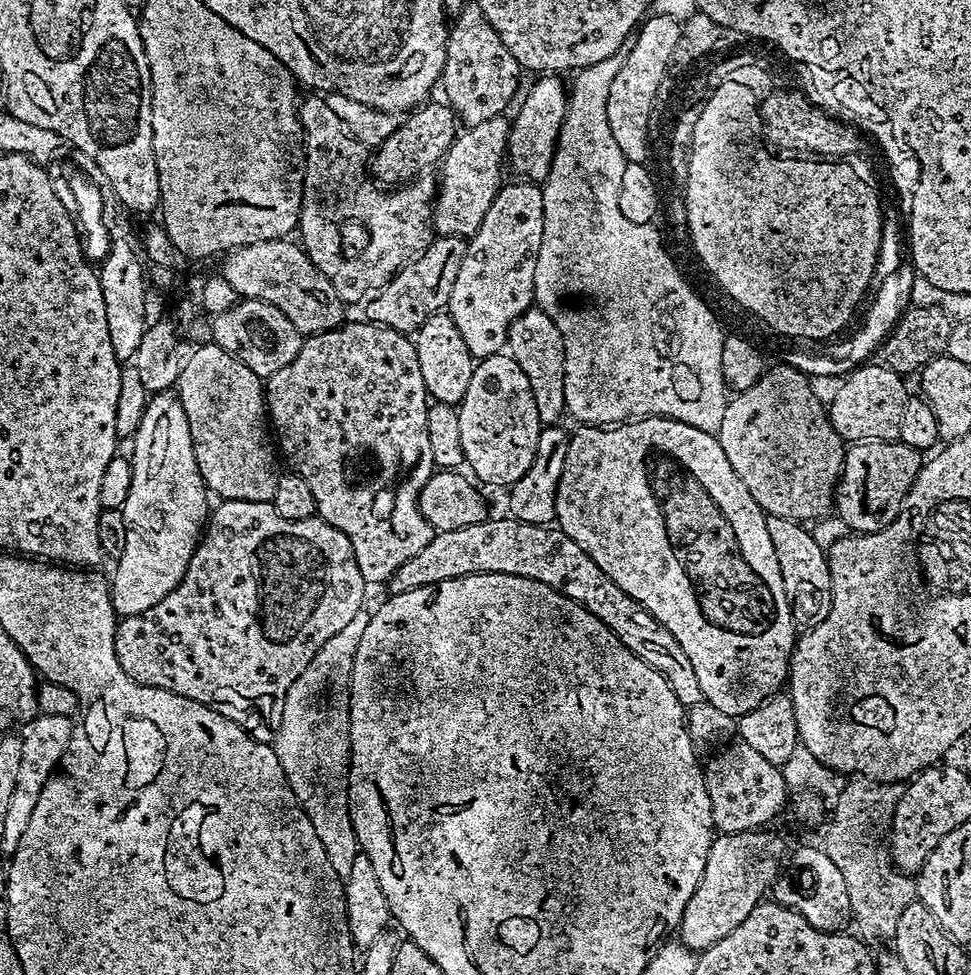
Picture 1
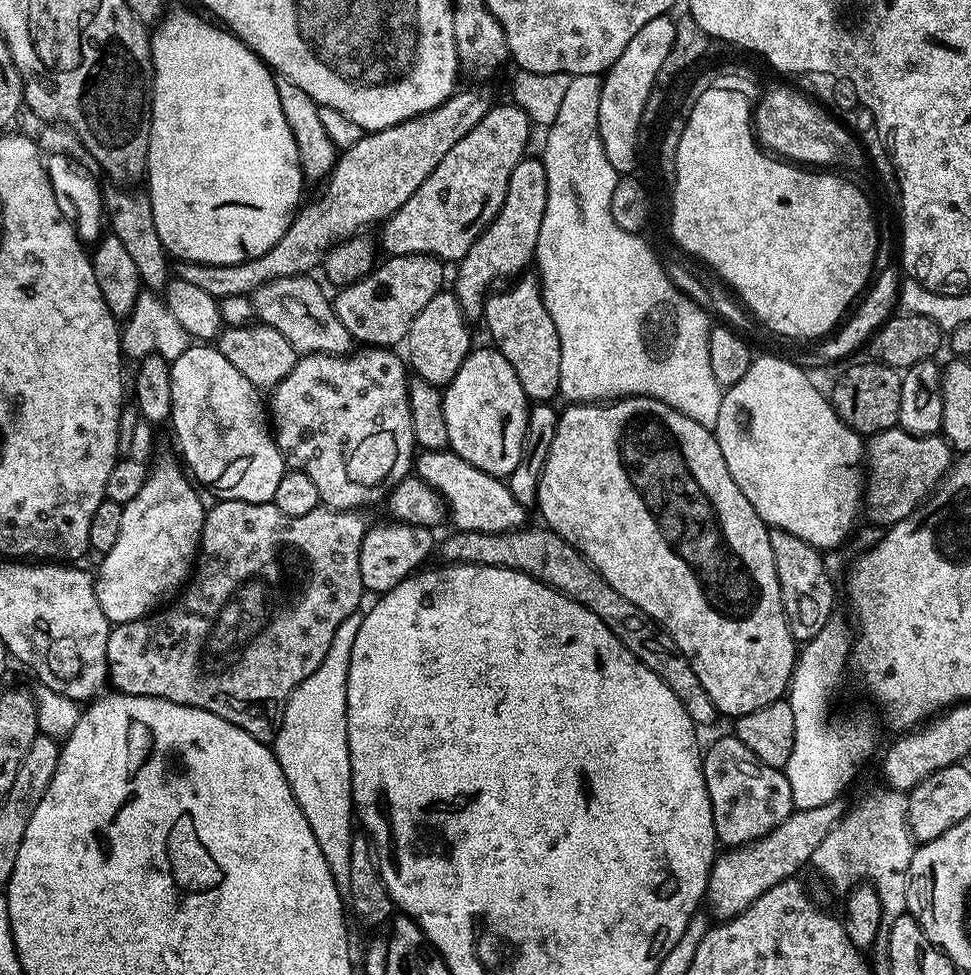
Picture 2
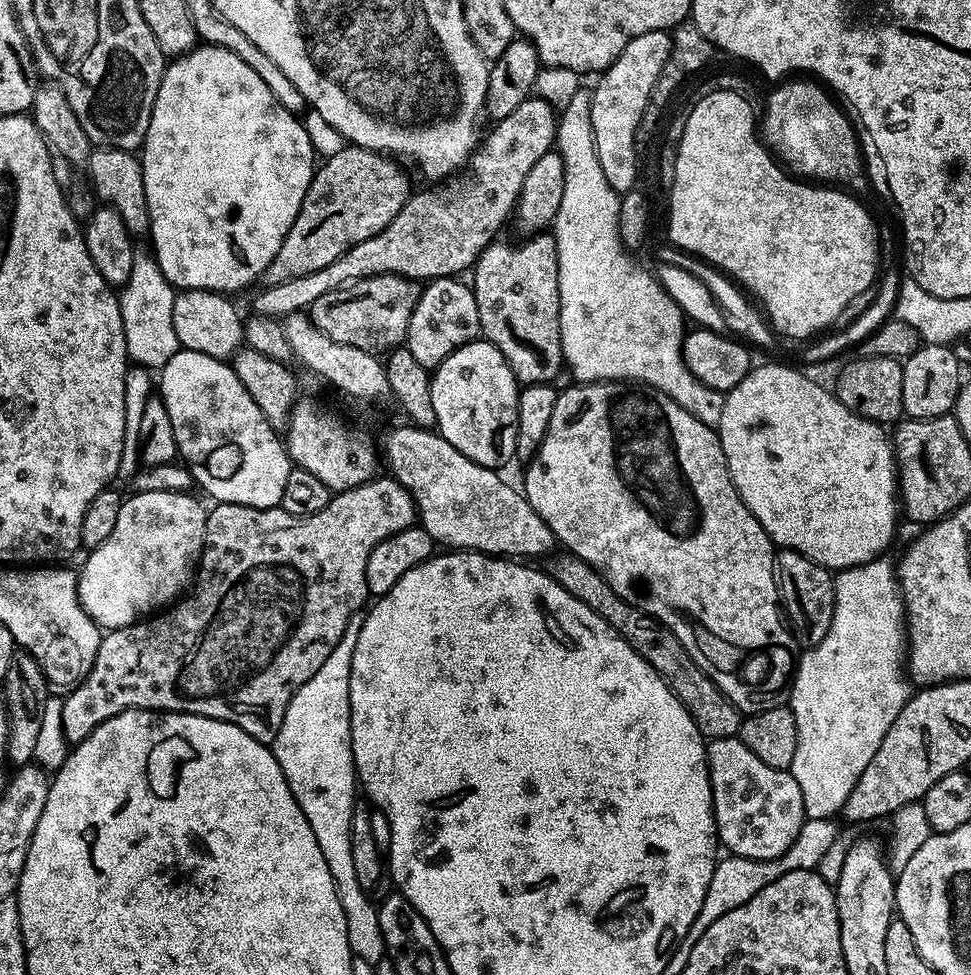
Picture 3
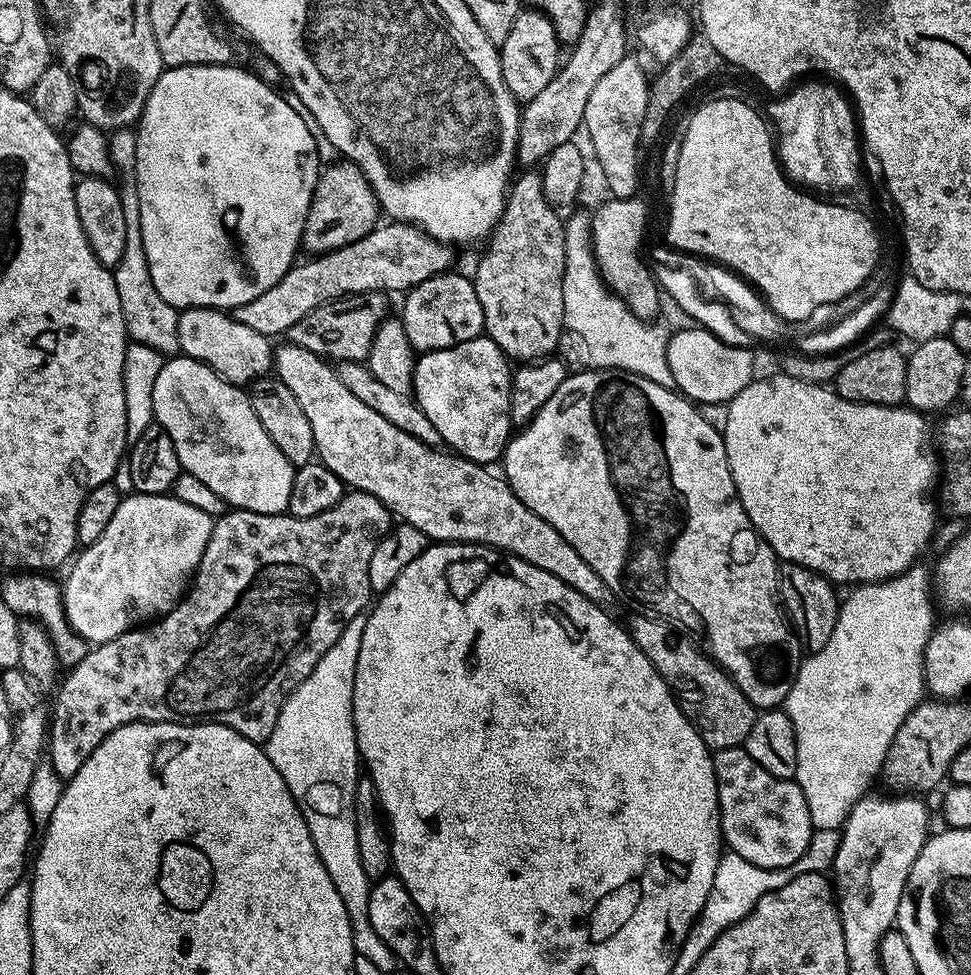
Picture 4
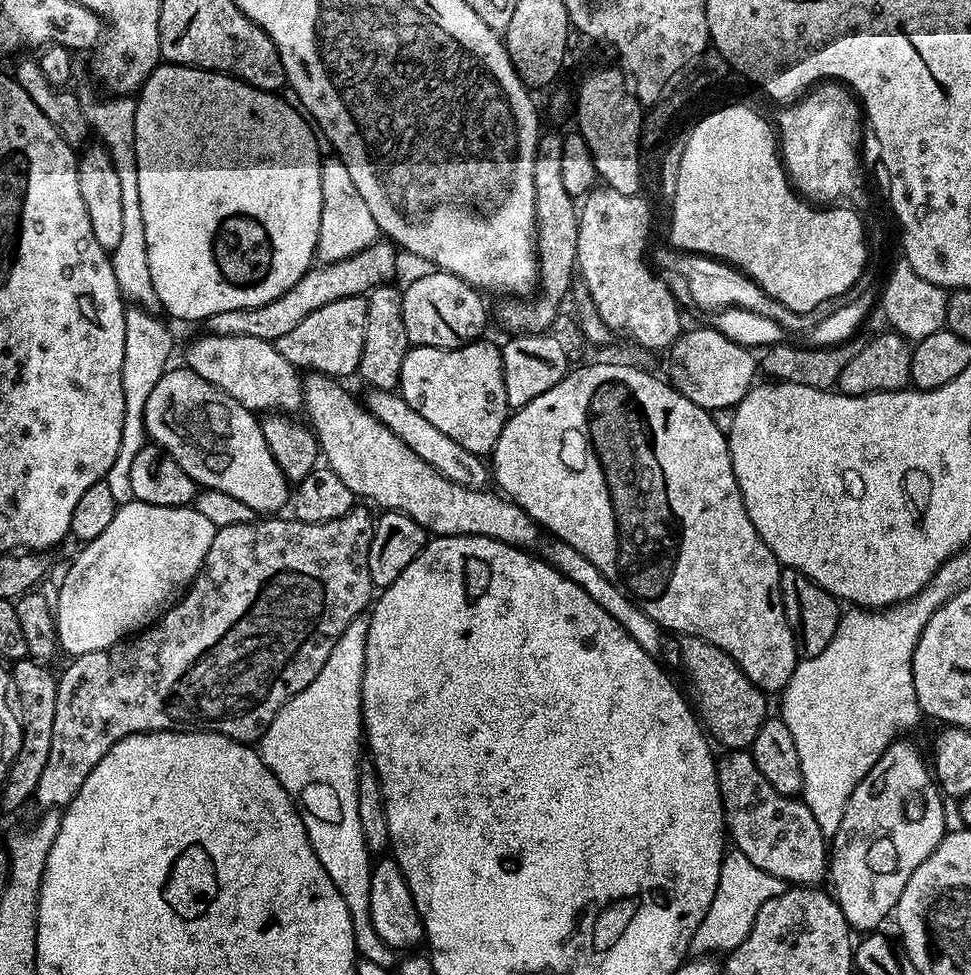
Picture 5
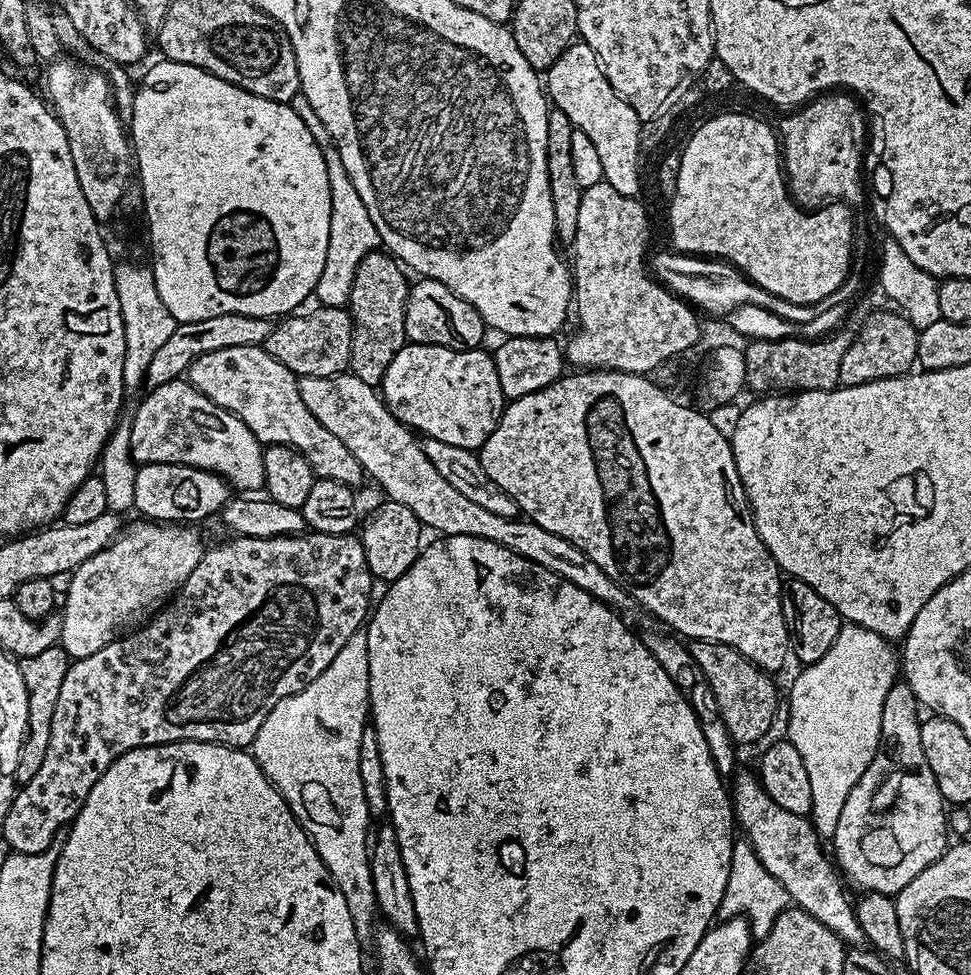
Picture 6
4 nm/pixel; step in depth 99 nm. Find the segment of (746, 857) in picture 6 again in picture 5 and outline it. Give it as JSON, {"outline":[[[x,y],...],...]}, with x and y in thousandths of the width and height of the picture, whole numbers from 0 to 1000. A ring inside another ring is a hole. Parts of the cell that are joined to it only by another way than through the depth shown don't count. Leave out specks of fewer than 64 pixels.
{"outline":[[[757,872],[751,873],[746,879],[739,901],[739,913],[735,913],[735,925],[731,925],[731,933],[727,933],[727,942],[715,954],[712,979],[717,983],[729,983],[733,976],[749,978],[755,976],[774,956],[777,946],[781,942],[781,933],[793,921],[805,917],[808,913],[808,904],[802,903],[797,896],[789,896],[789,892],[781,892],[768,876]]]}

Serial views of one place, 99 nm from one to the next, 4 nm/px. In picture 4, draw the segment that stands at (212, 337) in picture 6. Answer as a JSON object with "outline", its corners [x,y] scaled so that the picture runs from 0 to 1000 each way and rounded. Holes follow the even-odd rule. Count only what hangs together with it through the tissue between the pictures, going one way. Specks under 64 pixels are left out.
{"outline":[[[395,229],[388,232],[381,240],[377,240],[377,244],[369,244],[369,248],[360,248],[360,252],[352,252],[343,258],[322,262],[314,271],[312,269],[302,271],[300,277],[290,285],[290,289],[278,293],[278,297],[274,297],[274,302],[266,302],[266,306],[262,306],[262,310],[253,310],[247,316],[242,317],[243,328],[249,330],[249,334],[257,334],[257,338],[266,338],[266,343],[271,345],[291,346],[299,338],[299,334],[303,334],[303,330],[315,326],[315,322],[319,322],[327,314],[339,312],[341,308],[350,308],[354,304],[364,304],[370,299],[394,299],[396,302],[412,299],[411,302],[416,302],[427,291],[439,289],[467,274],[467,255],[462,251],[448,246],[446,242],[429,234],[427,230]]]}

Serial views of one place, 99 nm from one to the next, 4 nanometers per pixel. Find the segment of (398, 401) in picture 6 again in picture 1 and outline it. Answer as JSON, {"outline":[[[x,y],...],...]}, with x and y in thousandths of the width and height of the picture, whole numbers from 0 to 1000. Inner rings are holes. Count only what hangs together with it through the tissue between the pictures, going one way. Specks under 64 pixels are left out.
{"outline":[[[522,363],[497,366],[487,376],[484,394],[480,396],[480,404],[472,416],[472,442],[476,451],[478,476],[486,479],[485,487],[495,497],[525,498],[533,494],[533,490],[538,490],[538,486],[546,482],[546,474],[550,474],[557,438],[554,416],[550,416],[550,404],[546,404],[546,391],[542,388],[542,384],[538,384],[533,371],[529,371]]]}

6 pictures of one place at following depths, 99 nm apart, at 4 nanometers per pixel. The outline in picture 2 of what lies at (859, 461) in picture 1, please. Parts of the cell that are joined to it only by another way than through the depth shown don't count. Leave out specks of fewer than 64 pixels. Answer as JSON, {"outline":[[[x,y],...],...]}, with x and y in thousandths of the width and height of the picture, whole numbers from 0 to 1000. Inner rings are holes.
{"outline":[[[926,437],[899,443],[892,451],[892,504],[888,510],[892,529],[902,537],[918,539],[944,524],[963,506],[982,475],[982,461],[971,446],[942,447]]]}

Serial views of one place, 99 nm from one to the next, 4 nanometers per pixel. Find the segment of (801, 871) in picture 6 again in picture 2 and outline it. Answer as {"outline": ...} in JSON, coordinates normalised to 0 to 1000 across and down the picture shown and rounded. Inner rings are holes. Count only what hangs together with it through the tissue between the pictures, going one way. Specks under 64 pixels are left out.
{"outline":[[[757,753],[742,755],[733,764],[728,764],[725,776],[725,797],[727,810],[731,814],[731,827],[735,835],[737,861],[746,868],[765,868],[784,862],[789,855],[799,850],[818,831],[816,828],[816,811],[811,795],[797,786],[789,786],[785,777],[777,773]]]}

